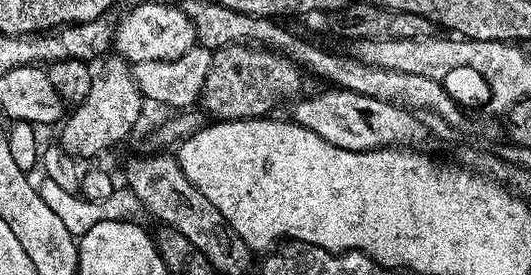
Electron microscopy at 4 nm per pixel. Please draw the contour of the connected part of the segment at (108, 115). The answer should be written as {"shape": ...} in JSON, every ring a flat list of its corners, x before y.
{"shape":[[108,57,93,74,90,93,83,103,75,108,76,111,63,120,59,128,58,145,77,161,92,159,111,147,116,147,136,127,140,119,140,110,146,107,140,89,136,85,133,68,129,62,119,57]]}

